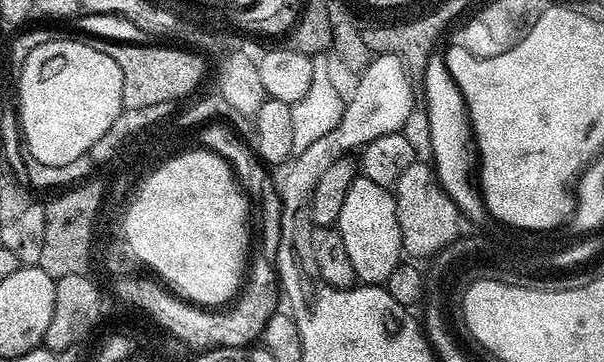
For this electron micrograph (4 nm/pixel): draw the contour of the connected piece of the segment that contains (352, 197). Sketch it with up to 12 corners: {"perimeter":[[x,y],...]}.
{"perimeter":[[354,179],[336,231],[365,286],[403,260],[390,189]]}

